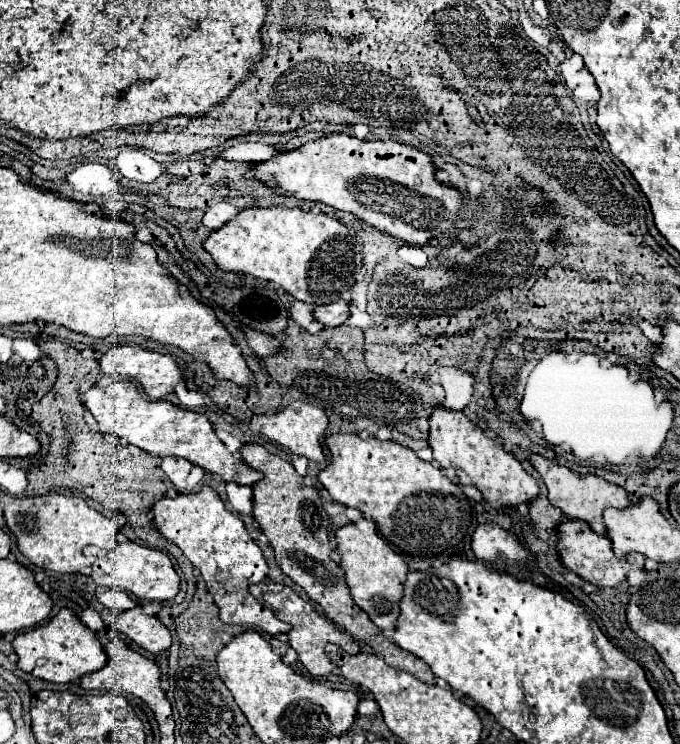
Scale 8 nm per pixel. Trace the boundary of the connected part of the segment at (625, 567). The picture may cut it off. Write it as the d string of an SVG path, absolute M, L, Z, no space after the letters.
M563 520L557 526L557 552L559 558L563 562L565 568L569 568L571 572L575 572L577 576L581 576L583 580L595 584L595 586L617 586L621 580L625 580L625 576L629 574L629 570L643 570L643 556L641 554L627 554L623 558L613 556L611 550L611 542L607 536L595 534L585 522L577 522L577 520Z

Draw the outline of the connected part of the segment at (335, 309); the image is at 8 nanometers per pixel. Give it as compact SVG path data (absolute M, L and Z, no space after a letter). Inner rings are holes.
M339 300L327 306L317 306L313 310L313 318L321 322L325 328L337 328L349 318L349 304L345 300Z

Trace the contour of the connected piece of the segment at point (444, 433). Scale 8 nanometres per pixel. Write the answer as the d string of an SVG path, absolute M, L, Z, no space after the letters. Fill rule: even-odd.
M435 408L429 422L429 446L433 450L433 460L439 462L441 468L453 468L459 484L475 486L491 508L509 510L521 504L529 504L537 498L537 480L525 472L509 452L503 450L501 442L485 436L485 432L477 428L463 412Z

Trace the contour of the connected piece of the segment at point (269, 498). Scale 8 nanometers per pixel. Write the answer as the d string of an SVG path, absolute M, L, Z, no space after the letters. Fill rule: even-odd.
M243 444L239 452L241 452L241 458L253 470L263 472L263 478L253 484L253 512L251 514L259 522L261 532L269 538L275 550L275 560L279 568L293 582L297 582L309 594L311 600L315 600L325 610L329 620L333 620L339 628L343 628L355 640L369 644L379 656L385 656L383 660L387 664L413 674L417 680L425 684L435 684L435 674L421 658L389 642L383 636L383 632L367 618L367 614L363 614L359 606L353 606L355 602L351 602L351 594L347 590L343 570L339 570L339 564L329 558L331 554L329 534L327 534L329 516L323 504L319 502L317 490L303 484L303 478L295 472L293 464L267 452L261 444Z

